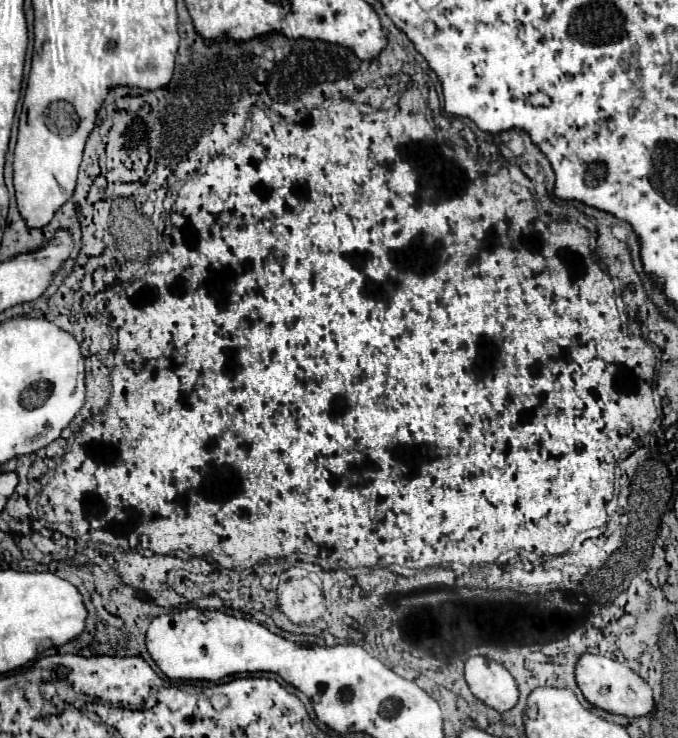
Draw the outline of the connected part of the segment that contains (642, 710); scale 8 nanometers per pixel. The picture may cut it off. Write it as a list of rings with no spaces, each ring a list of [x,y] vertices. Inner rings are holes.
[[[582,654],[576,664],[576,682],[578,682],[580,690],[584,692],[584,696],[602,710],[634,718],[634,716],[644,716],[654,708],[652,688],[648,686],[648,682],[644,678],[640,678],[632,668],[628,668],[612,658]]]

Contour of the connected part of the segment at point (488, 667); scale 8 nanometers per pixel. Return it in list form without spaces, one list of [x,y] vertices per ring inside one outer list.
[[[484,656],[466,660],[466,682],[474,696],[498,712],[506,712],[518,702],[518,686],[512,674],[498,662]]]

